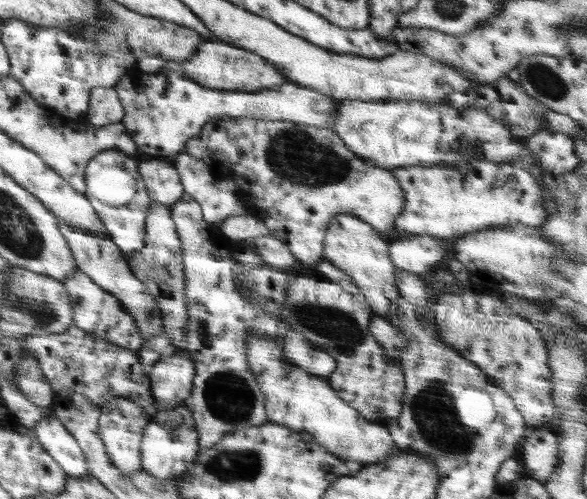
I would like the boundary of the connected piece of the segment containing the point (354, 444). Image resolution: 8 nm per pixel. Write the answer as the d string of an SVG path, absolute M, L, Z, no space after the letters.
M248 333L248 339L246 339L246 360L248 360L250 371L254 374L260 390L265 396L267 422L282 424L297 432L309 432L313 440L322 445L322 448L326 447L330 454L344 462L353 462L356 467L360 466L360 468L380 462L380 459L386 459L386 457L390 457L395 452L394 441L385 423L372 423L365 416L362 416L360 412L344 402L344 400L338 398L336 391L329 382L289 362L283 356L282 346L275 339L264 339L264 337L256 335L256 333Z

